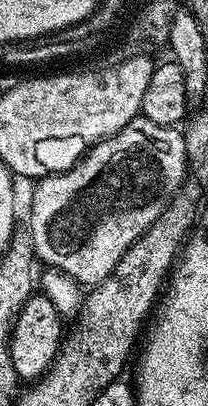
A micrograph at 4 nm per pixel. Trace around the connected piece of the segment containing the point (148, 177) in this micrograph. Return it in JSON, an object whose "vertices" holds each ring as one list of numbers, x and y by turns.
{"vertices":[[137,116,118,134,95,144,84,157,65,172,43,177,32,196,32,217,26,227,32,233,32,250,37,261,49,269,64,272,81,286,101,284,118,266,122,254,154,226,166,206,186,183,189,175,186,142,179,127,158,126,150,118]]}

